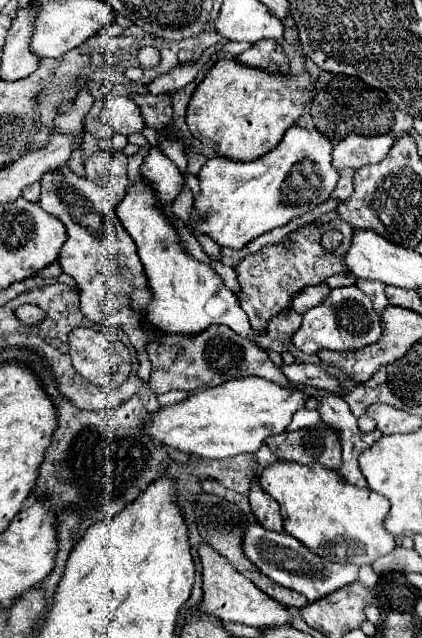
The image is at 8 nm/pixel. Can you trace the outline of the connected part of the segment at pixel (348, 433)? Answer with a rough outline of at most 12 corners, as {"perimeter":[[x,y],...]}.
{"perimeter":[[306,387],[342,443],[340,473],[366,487],[358,457],[382,437],[358,431],[342,397]]}

